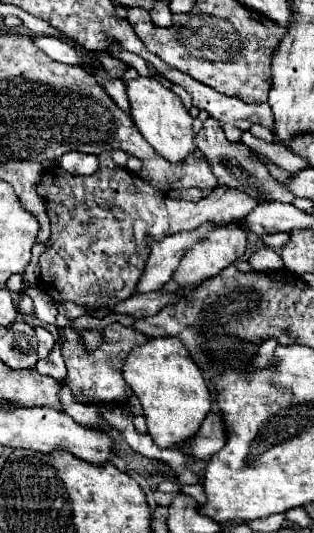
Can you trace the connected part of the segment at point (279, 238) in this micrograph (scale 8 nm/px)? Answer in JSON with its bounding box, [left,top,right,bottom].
[263,233,289,249]

